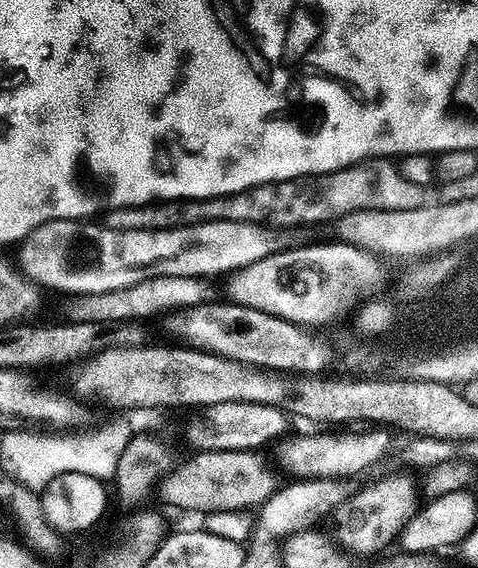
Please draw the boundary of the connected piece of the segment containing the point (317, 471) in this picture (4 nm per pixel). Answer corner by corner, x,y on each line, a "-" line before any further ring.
371,427
362,431
365,432
295,437
286,445
283,457
298,478
352,477
387,456
393,445
392,432
388,428

